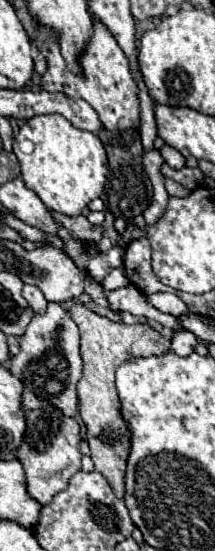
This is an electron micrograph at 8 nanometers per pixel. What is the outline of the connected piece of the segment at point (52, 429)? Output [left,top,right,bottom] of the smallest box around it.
[18,410,82,506]

